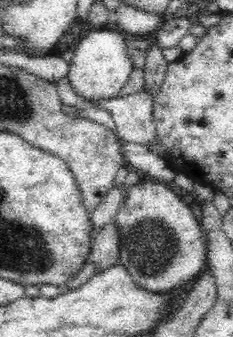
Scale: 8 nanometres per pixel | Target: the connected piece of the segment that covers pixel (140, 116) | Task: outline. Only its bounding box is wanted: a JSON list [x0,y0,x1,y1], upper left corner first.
[93,86,155,146]

